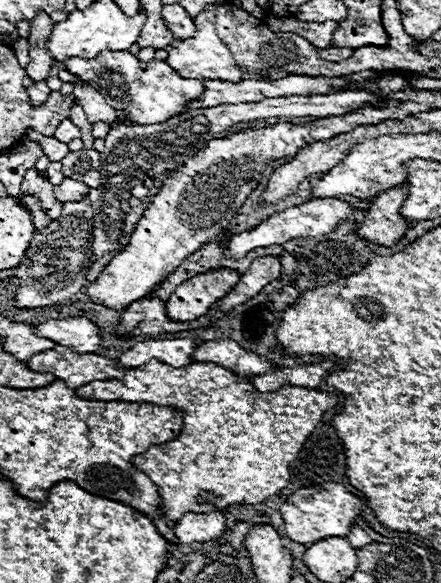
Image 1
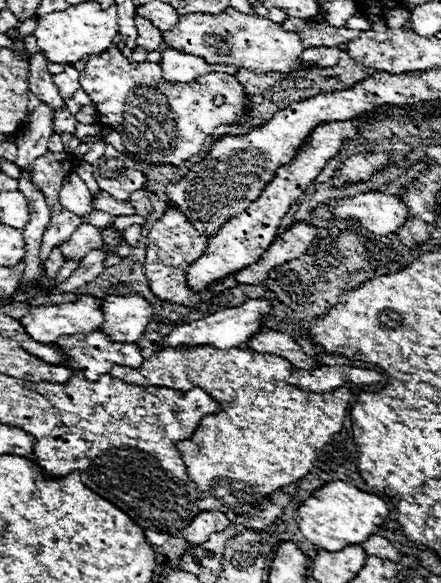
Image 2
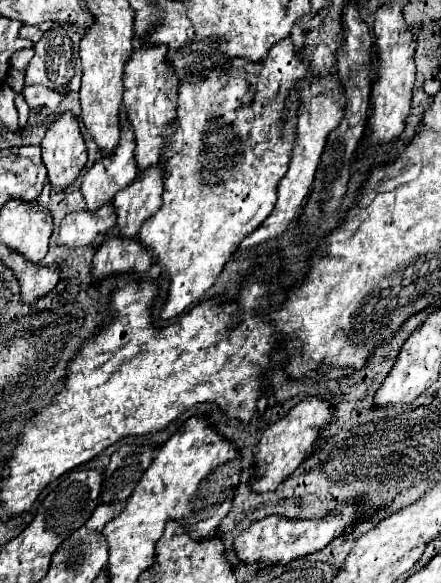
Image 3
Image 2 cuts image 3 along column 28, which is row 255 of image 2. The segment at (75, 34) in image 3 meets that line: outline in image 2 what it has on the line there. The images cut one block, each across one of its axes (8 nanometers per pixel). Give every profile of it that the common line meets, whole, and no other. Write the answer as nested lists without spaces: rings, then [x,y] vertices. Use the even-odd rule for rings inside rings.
[[[80,224],[74,230],[72,238],[62,242],[58,248],[66,256],[66,260],[82,260],[82,256],[86,256],[86,252],[90,252],[90,248],[96,248],[98,244],[102,244],[102,236],[98,228],[90,224]]]

